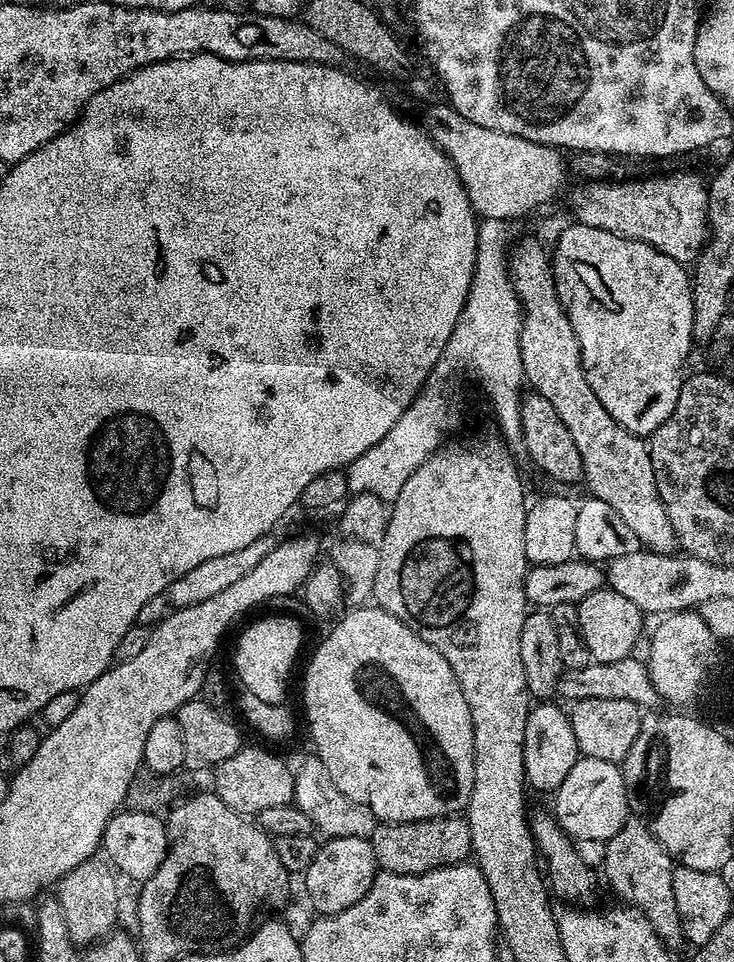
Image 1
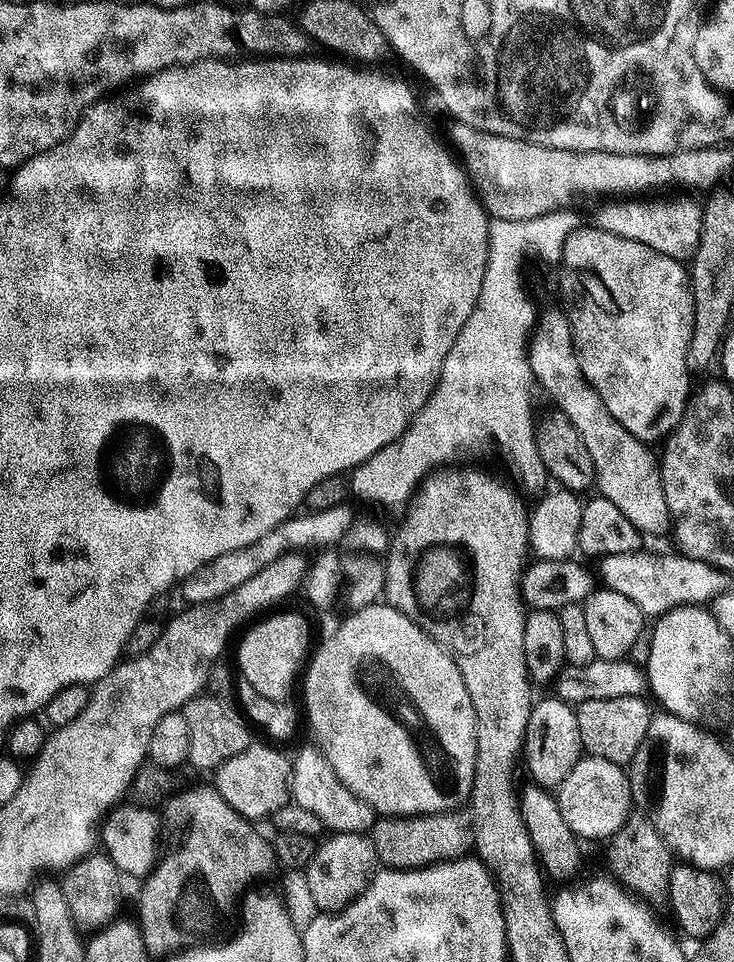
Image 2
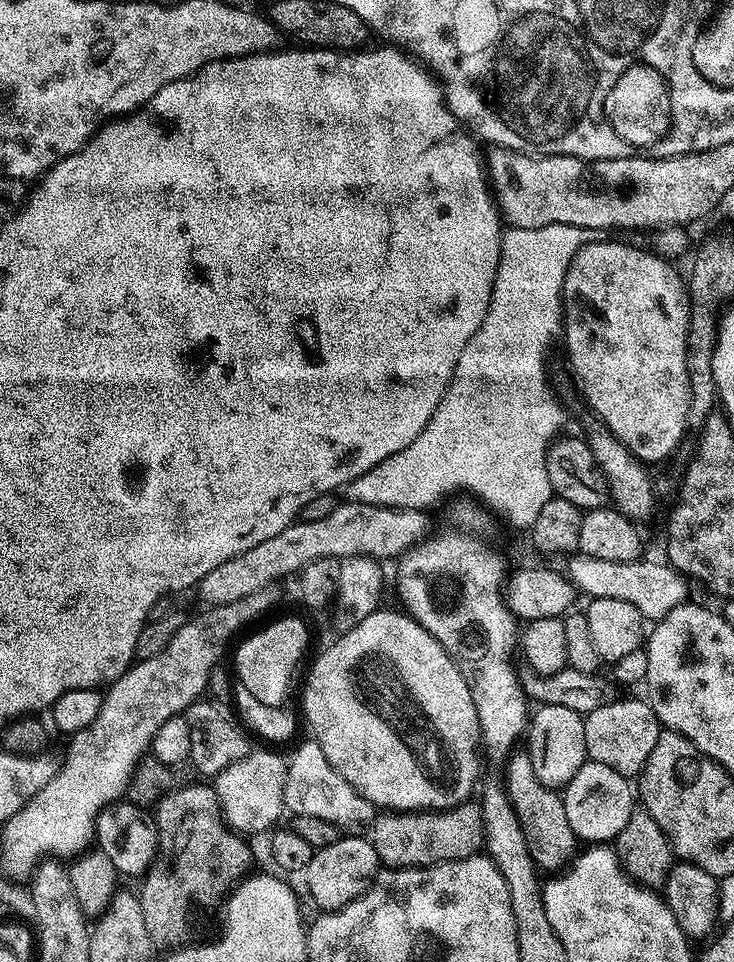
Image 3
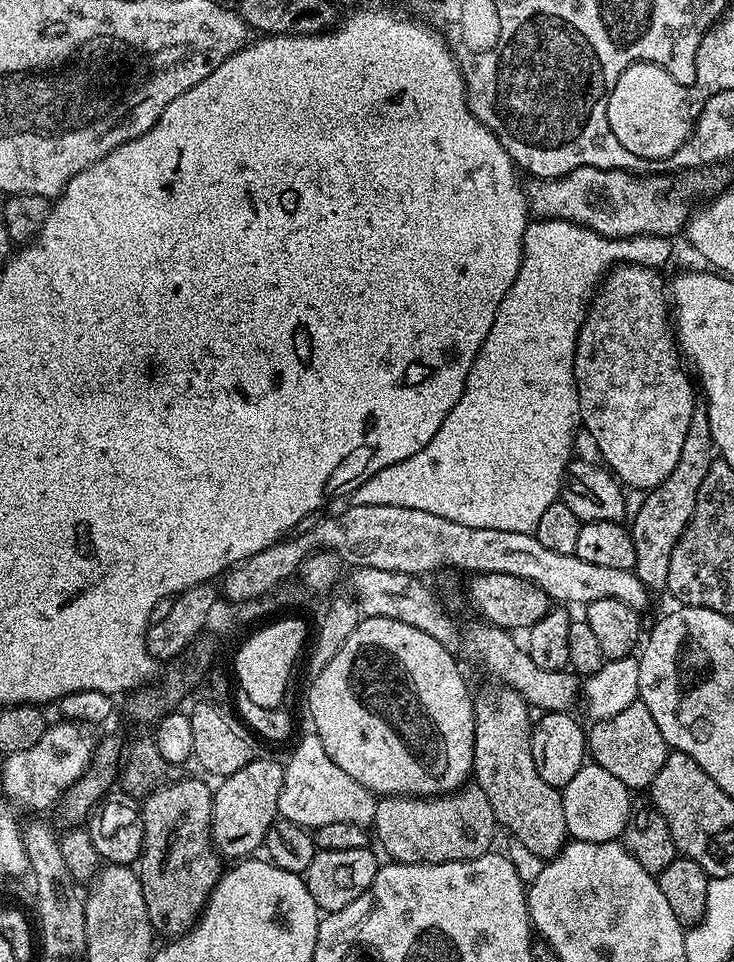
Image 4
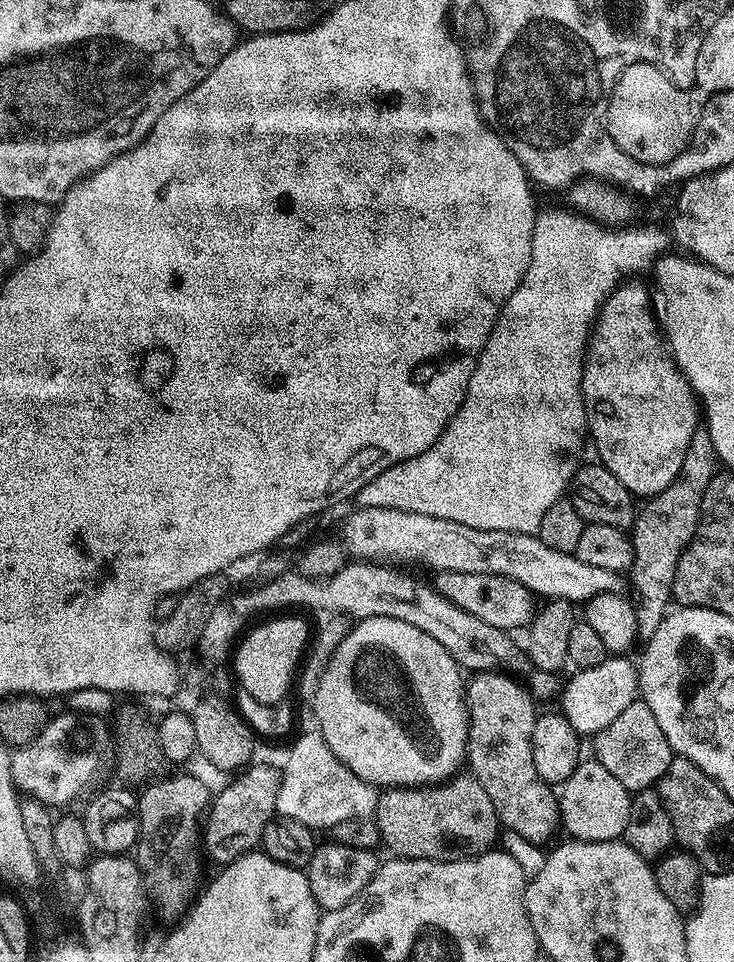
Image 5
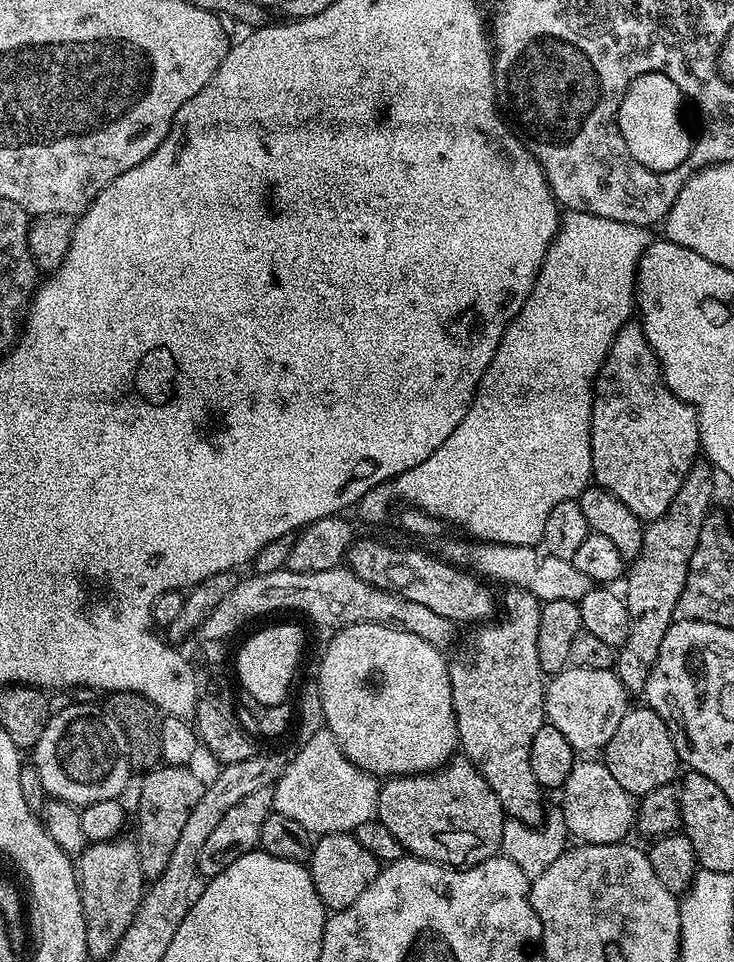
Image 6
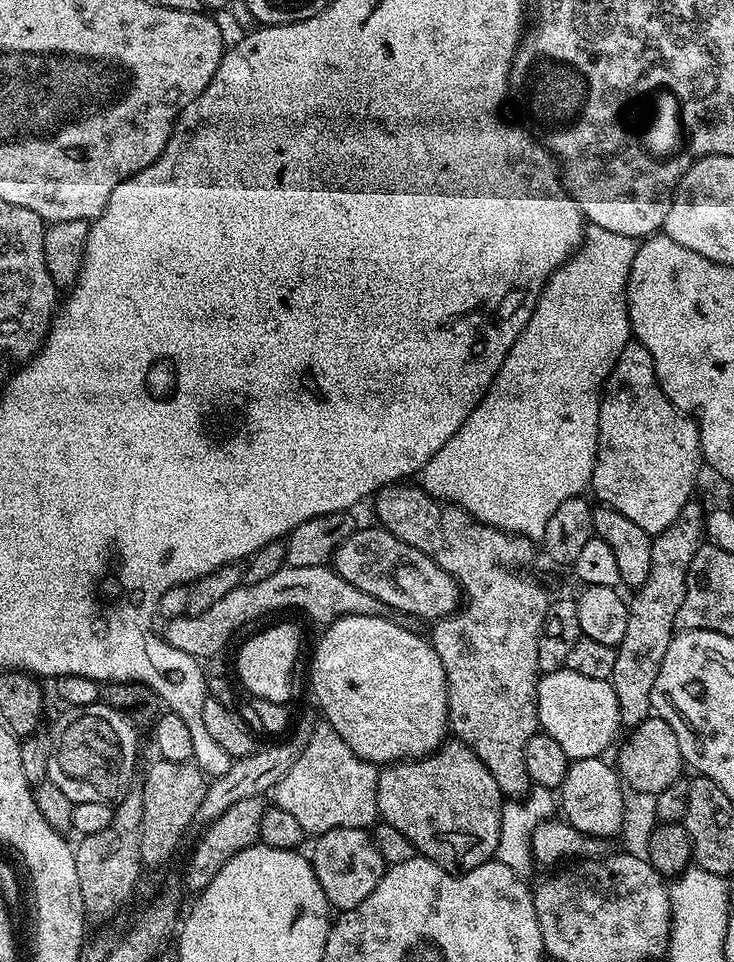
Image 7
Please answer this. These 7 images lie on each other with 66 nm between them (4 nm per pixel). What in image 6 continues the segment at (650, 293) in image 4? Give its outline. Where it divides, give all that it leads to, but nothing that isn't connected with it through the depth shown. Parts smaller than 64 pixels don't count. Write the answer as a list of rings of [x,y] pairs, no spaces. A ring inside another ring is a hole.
[[[639,323],[625,324],[618,330],[608,357],[596,375],[592,394],[592,480],[614,494],[642,522],[651,522],[666,514],[686,474],[697,463],[700,451],[700,418],[696,409],[679,400],[664,385],[658,358]]]

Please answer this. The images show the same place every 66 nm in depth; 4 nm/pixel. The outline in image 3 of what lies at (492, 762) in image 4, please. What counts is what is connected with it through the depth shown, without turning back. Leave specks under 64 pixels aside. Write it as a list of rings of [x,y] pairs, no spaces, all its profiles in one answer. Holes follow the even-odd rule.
[[[520,750],[509,758],[502,788],[507,793],[508,801],[520,823],[533,864],[543,871],[545,868],[548,874],[563,869],[577,855],[578,837],[570,826],[570,818],[566,818],[563,795],[557,789],[547,788],[542,786],[542,782],[538,782],[534,775],[534,766],[530,766],[527,751]]]

